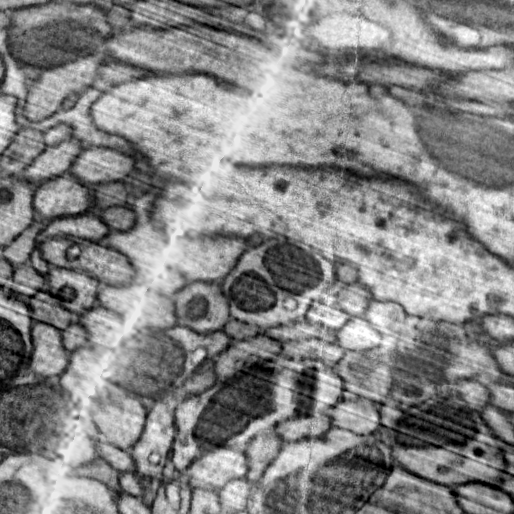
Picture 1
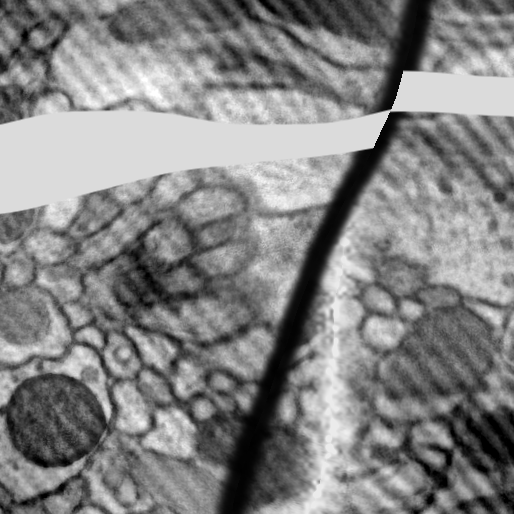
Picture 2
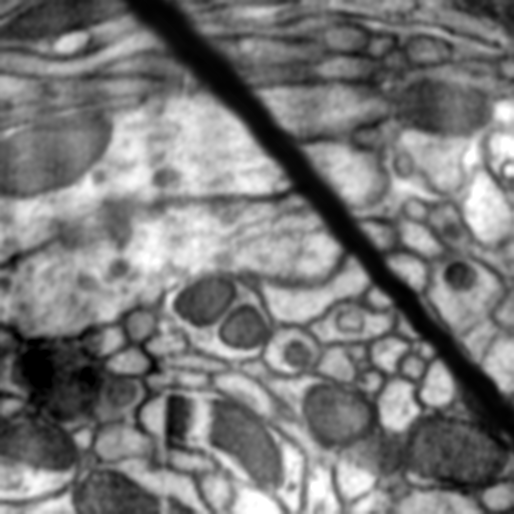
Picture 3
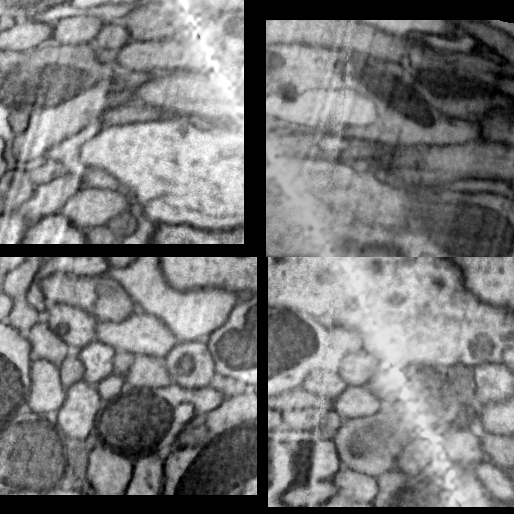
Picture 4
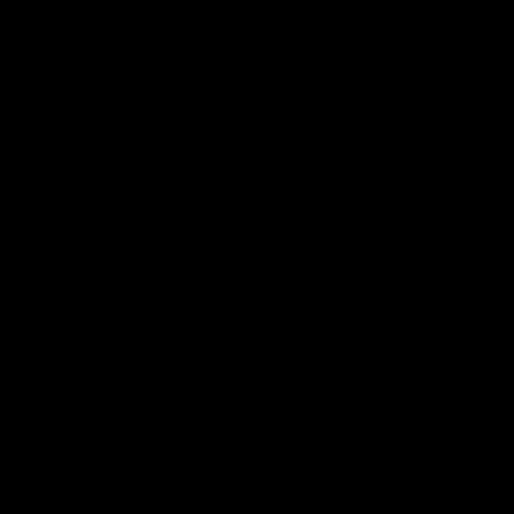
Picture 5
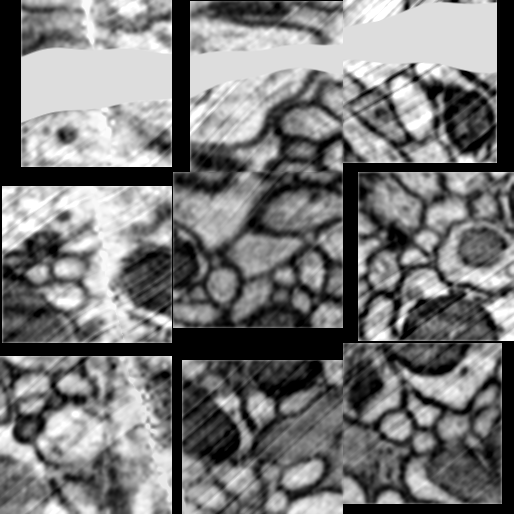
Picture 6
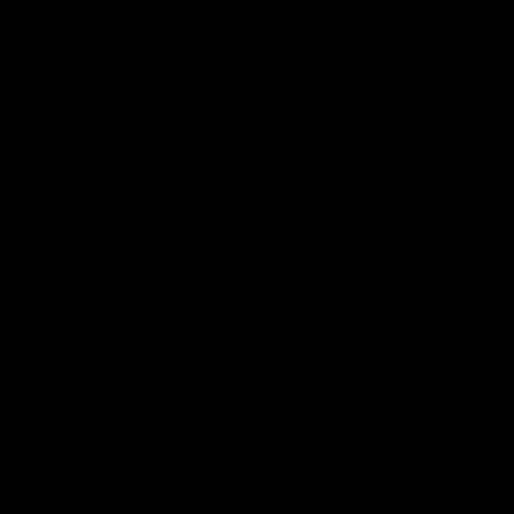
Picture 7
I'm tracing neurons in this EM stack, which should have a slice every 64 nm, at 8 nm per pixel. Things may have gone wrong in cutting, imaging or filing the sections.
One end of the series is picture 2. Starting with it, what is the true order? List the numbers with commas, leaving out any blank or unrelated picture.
2, 6, 4, 1, 3

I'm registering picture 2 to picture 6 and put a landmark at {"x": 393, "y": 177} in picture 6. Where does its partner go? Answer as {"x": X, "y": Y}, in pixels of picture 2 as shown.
{"x": 110, "y": 263}

